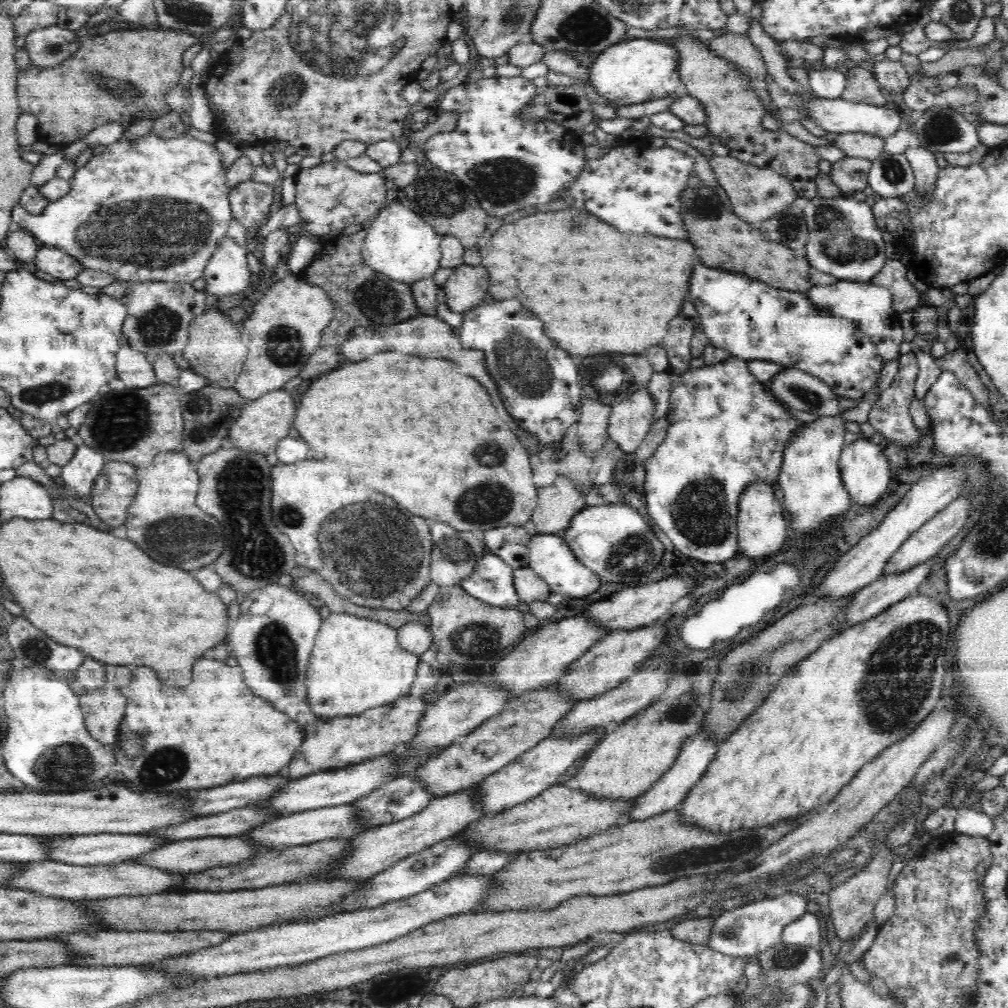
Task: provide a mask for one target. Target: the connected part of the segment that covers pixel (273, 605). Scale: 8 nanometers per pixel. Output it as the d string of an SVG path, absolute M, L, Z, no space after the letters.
M269 584L248 592L240 605L241 613L230 624L228 648L244 670L248 688L270 702L278 702L286 694L307 700L306 670L322 619L317 603L304 591Z

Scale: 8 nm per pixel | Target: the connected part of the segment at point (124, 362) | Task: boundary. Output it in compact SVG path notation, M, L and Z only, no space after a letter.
M128 344L118 349L115 367L117 377L128 388L146 388L156 382L153 363Z

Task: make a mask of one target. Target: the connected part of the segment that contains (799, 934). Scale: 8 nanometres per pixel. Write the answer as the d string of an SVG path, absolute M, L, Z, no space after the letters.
M806 911L806 914L803 914L800 918L784 927L782 938L784 944L818 948L822 940L818 916Z

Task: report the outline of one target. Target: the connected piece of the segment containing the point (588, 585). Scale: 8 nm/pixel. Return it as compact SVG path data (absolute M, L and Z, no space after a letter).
M539 533L529 542L529 567L541 576L550 592L557 592L566 598L582 598L596 592L602 586L602 579L584 566L573 553L565 540L556 534Z

